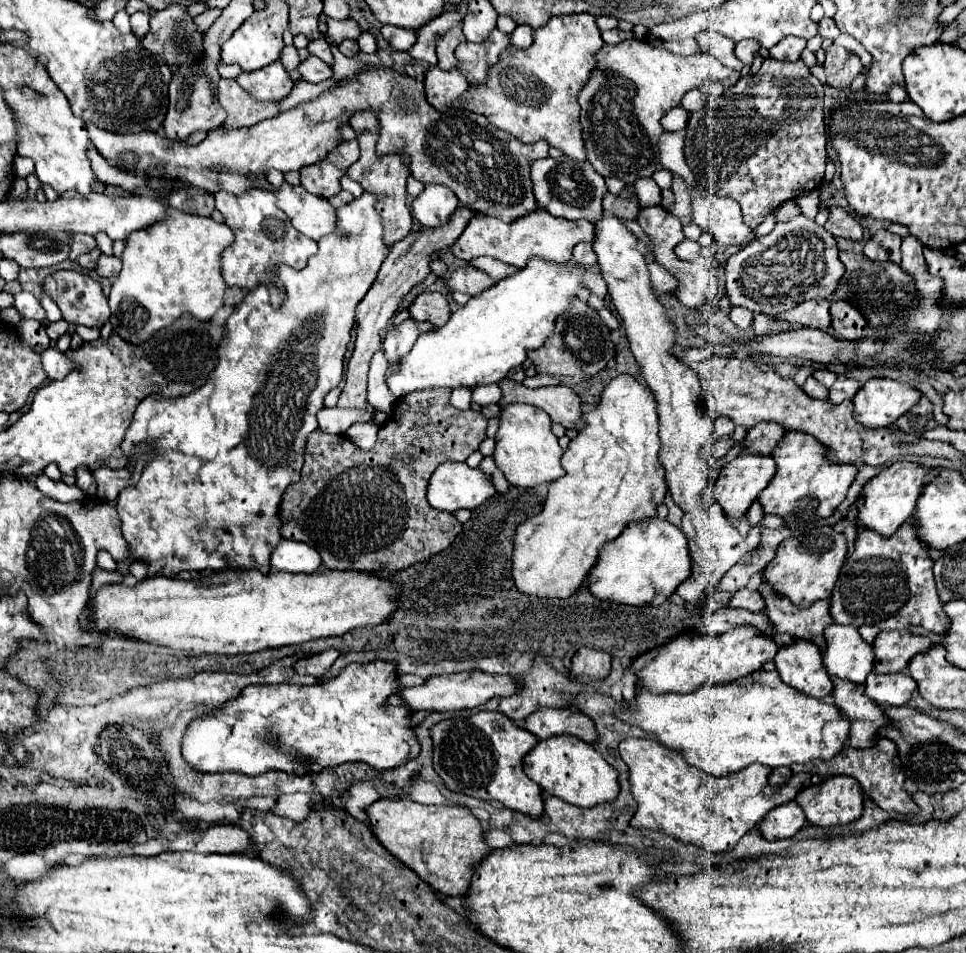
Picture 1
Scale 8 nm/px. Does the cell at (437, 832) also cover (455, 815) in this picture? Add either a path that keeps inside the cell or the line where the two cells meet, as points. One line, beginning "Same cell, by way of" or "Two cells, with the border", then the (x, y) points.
Same cell, by way of (444, 818)

